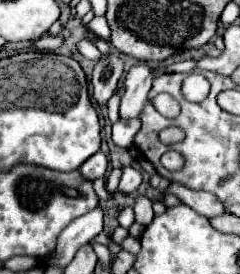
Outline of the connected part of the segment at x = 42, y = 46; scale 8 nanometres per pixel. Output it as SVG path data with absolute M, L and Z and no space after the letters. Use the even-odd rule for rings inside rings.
M44 35L42 39L34 41L34 47L40 49L40 51L52 51L60 45L62 45L62 37L52 37L52 35Z

